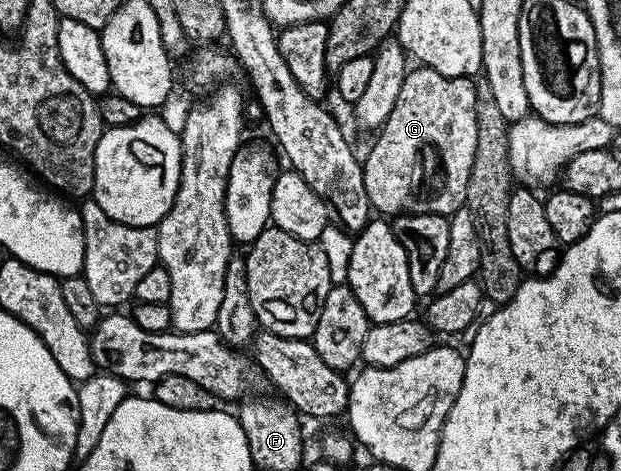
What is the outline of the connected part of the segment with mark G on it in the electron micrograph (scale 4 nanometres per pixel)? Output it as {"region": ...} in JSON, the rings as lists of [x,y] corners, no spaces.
{"region":[[[426,67],[415,68],[408,72],[405,83],[401,83],[401,95],[397,95],[397,103],[393,111],[389,111],[389,119],[378,130],[379,138],[372,143],[367,157],[362,158],[365,191],[371,200],[372,210],[379,215],[395,215],[400,211],[450,215],[467,203],[469,171],[477,151],[475,81],[469,77],[449,78]]]}

